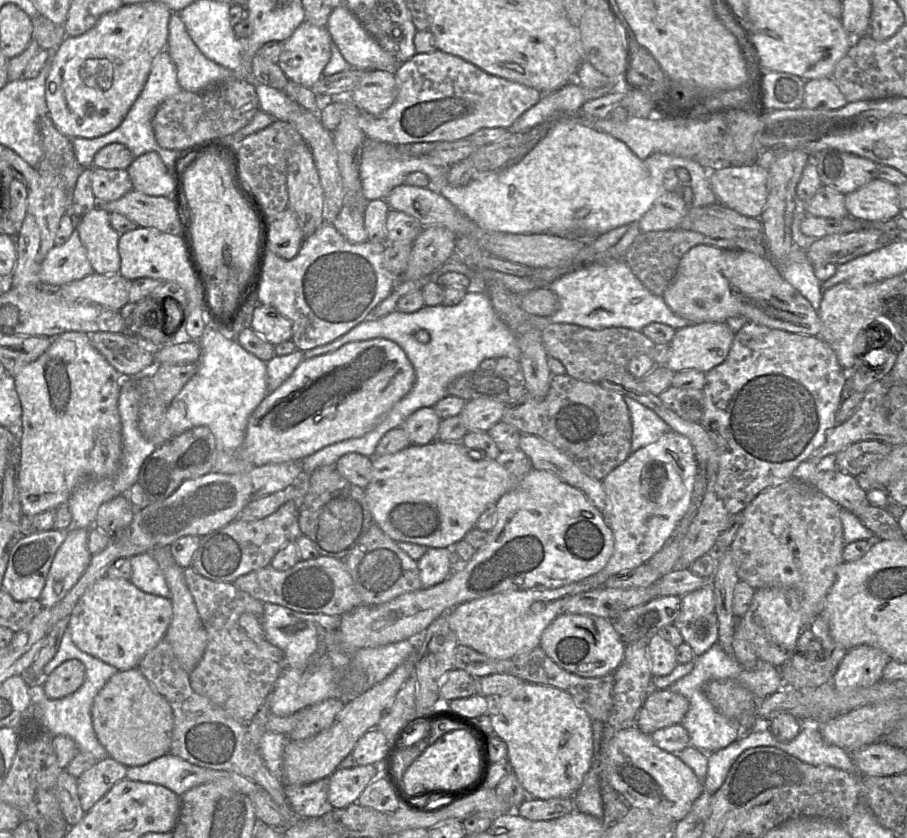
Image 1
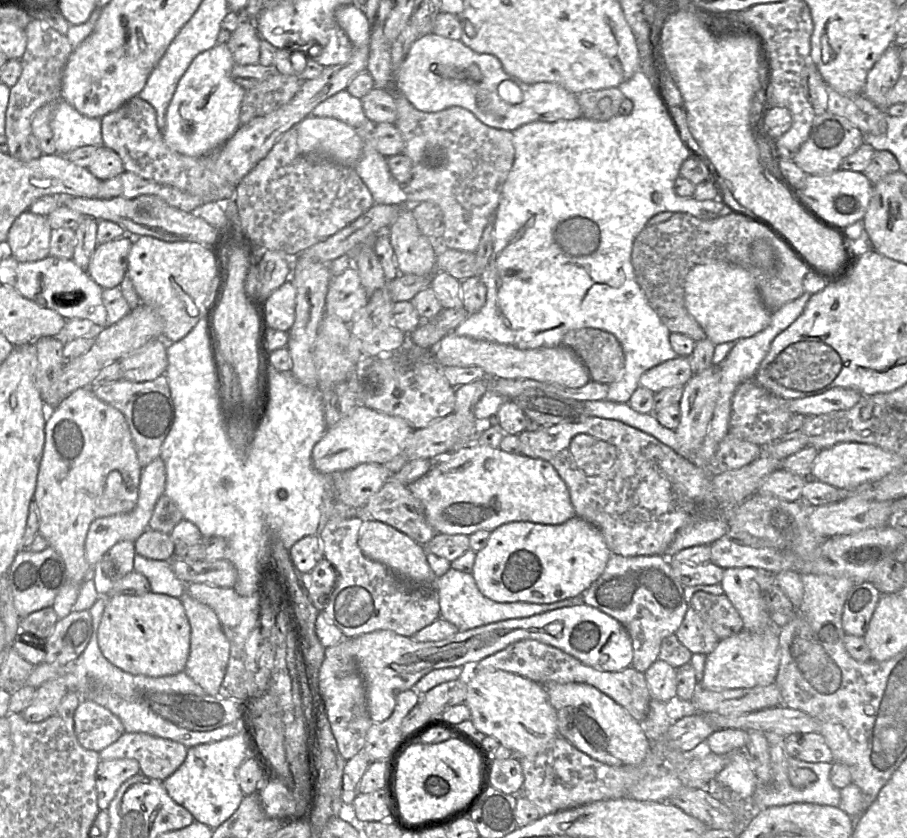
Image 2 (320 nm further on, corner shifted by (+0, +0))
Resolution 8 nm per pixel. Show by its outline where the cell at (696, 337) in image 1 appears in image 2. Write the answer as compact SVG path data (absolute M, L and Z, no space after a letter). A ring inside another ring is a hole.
M678 356L644 372L639 386L657 393L665 388L683 387L693 375L690 357Z

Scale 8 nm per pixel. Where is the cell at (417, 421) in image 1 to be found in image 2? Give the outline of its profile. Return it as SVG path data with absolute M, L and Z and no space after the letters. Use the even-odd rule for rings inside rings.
M357 405L348 416L340 420L336 425L327 428L324 436L313 447L312 463L315 469L325 475L348 471L363 463L385 465L402 452L413 431L414 428L403 418L388 415L363 405Z

